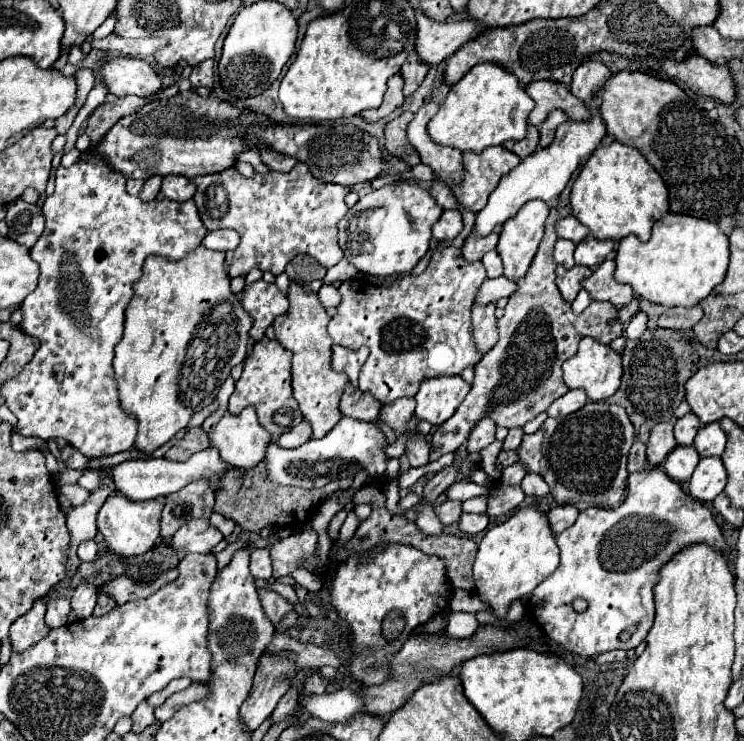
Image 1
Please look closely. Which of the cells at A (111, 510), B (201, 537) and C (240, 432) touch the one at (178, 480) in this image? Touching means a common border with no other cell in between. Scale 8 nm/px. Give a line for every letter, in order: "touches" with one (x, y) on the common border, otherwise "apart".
A: touches (137, 500)
B: apart
C: touches (220, 455)

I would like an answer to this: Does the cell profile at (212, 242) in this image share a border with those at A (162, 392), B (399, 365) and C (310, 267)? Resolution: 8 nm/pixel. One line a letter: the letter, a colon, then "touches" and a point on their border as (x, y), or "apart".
A: touches (212, 249)
B: apart
C: apart

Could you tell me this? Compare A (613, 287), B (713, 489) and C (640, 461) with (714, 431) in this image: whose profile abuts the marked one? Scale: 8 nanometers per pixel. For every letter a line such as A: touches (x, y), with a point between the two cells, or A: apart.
A: apart
B: touches (710, 456)
C: apart

